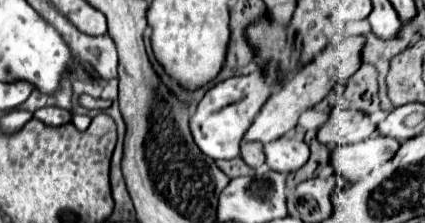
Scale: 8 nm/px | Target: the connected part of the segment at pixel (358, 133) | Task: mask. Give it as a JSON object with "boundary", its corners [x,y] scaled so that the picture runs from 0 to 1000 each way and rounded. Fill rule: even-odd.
{"boundary":[[[802,480],[784,489],[779,534],[751,578],[746,623],[765,650],[826,650],[845,641],[887,578],[887,561],[873,543],[873,525],[859,498],[816,498]]]}

